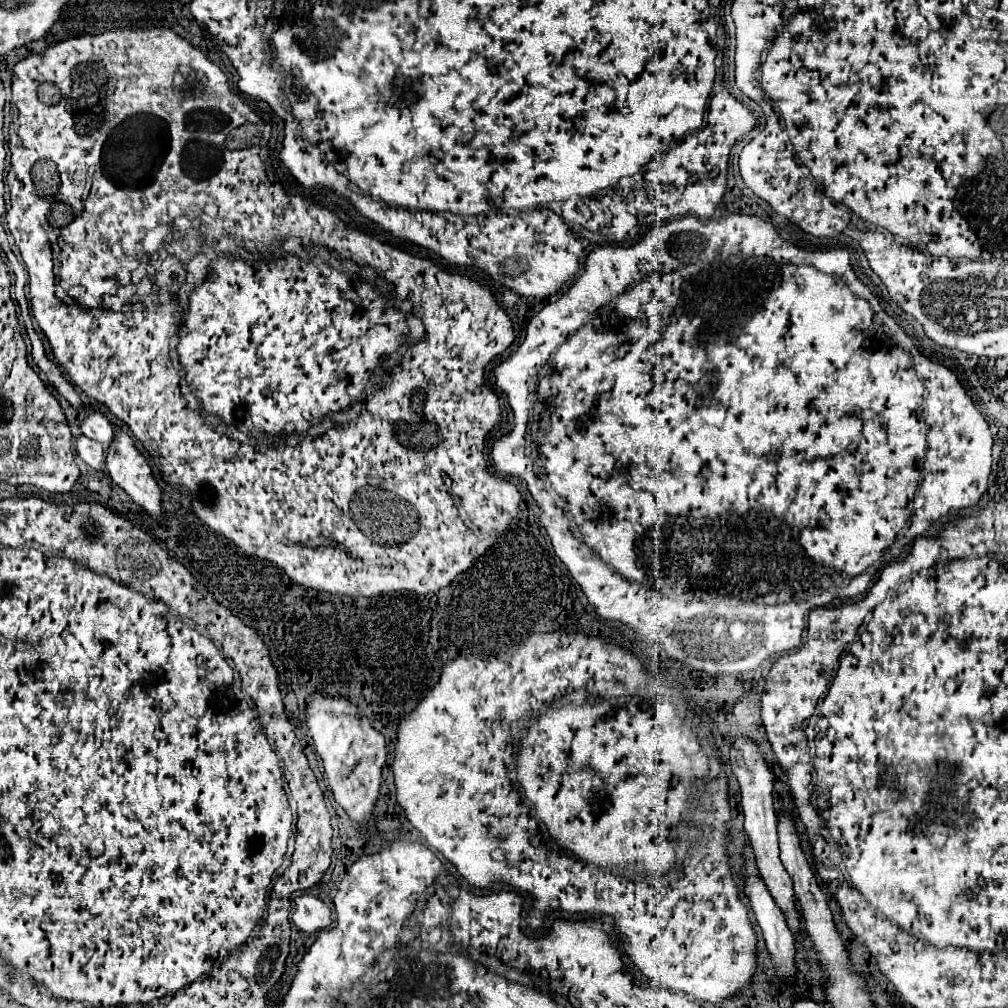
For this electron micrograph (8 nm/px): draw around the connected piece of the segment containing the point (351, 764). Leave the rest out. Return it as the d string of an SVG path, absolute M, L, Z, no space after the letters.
M313 691L305 699L305 723L315 741L317 753L323 759L325 775L335 801L349 813L349 817L363 825L369 817L381 785L381 769L385 765L385 739L373 723L359 711L349 697L327 695Z

